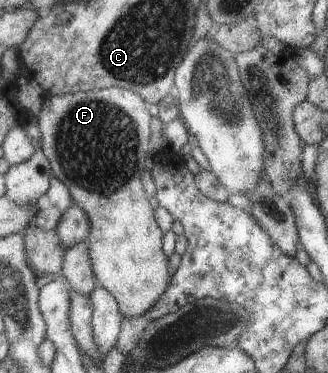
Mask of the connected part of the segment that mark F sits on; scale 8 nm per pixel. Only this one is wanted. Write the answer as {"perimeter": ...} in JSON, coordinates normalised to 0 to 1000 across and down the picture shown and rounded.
{"perimeter":[[[314,236],[277,247],[152,255],[131,265],[122,303],[110,311],[125,351],[128,402],[174,475],[271,587],[265,657],[302,764],[320,769],[357,804],[375,850],[430,850],[448,828],[485,807],[515,769],[521,727],[515,694],[497,678],[497,622],[473,592],[457,525],[436,507],[430,469],[445,456],[442,429],[463,418],[454,405],[460,367],[460,303],[451,276],[375,236]]]}

